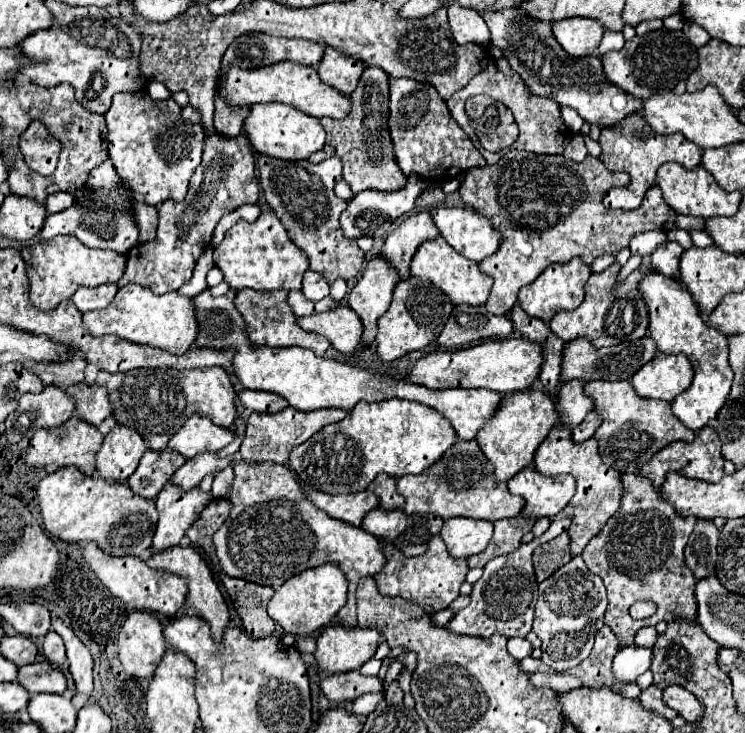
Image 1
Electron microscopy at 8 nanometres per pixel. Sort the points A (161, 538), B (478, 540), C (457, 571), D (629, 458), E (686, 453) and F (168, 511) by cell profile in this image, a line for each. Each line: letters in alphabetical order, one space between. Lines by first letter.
A F
B
C
D
E

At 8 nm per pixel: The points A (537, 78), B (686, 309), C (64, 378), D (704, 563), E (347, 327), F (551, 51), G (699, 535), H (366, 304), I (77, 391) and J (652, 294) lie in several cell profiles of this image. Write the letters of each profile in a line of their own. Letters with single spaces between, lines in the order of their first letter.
A F
B J
C
D G
E
H
I

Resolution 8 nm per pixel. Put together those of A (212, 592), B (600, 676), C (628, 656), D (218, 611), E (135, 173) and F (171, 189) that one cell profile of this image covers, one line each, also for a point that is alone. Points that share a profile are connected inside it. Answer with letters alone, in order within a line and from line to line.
A D
B
C
E F

